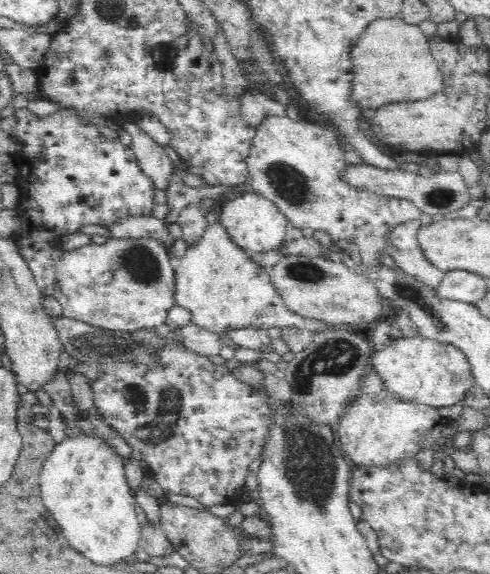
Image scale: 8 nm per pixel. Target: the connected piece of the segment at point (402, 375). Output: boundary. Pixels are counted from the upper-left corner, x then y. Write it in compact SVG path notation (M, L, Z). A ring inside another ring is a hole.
M420 335L407 339L394 338L387 347L372 351L369 366L383 381L383 389L399 398L402 405L449 407L462 403L465 394L474 385L470 363L461 350Z

